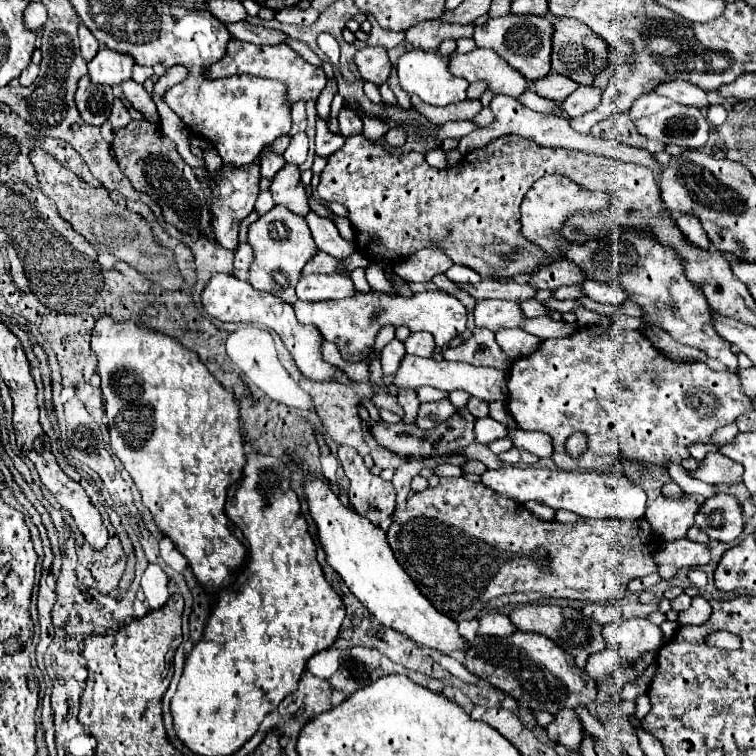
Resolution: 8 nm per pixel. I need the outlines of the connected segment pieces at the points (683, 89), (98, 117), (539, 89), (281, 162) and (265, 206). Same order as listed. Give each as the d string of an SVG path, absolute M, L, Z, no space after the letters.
M665 82L655 88L659 96L667 96L683 106L695 106L695 108L705 108L707 102L707 92L689 84L689 82Z
M87 76L79 80L75 92L75 106L87 124L101 126L105 120L109 120L109 108L113 106L113 100L113 88L97 86Z
M547 74L541 80L535 80L535 92L547 100L555 100L561 102L565 100L569 94L573 94L579 88L577 82L569 80L567 76L561 74Z
M265 152L263 158L261 158L261 174L269 180L275 178L275 174L285 166L285 158L283 156L277 156L273 152Z
M261 192L259 198L257 198L257 202L255 202L255 212L257 212L259 216L263 216L263 214L267 214L273 206L275 206L275 204L273 204L271 194L269 194L269 192Z

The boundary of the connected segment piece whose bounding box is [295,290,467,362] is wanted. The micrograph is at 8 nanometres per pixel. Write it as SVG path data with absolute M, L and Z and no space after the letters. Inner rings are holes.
M435 290L435 292L417 292L413 296L397 296L385 292L359 292L341 300L323 300L323 302L301 302L295 304L297 320L301 324L313 324L319 328L327 342L333 342L345 362L361 352L369 352L375 346L375 338L381 328L407 326L411 332L431 332L435 336L435 344L443 348L451 342L453 336L463 334L467 330L467 310L465 306L451 294Z

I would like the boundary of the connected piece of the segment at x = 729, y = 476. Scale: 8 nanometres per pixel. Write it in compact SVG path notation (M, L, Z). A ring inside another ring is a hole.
M710 452L702 460L693 477L713 485L731 485L743 481L743 472L741 464L722 454Z

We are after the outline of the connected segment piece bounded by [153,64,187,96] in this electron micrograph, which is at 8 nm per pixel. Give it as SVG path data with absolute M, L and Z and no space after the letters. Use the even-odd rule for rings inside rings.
M181 64L171 66L171 68L169 68L169 70L155 82L155 86L153 86L153 94L157 94L157 96L165 96L165 92L167 92L169 88L173 88L175 84L181 84L185 78L187 78L187 68L185 68L185 66L181 66Z

